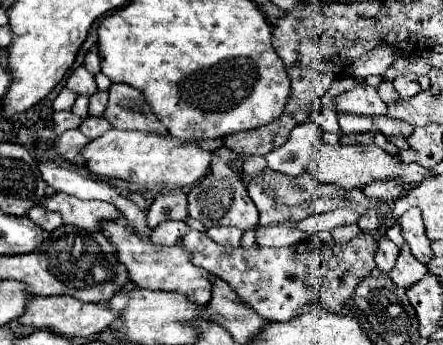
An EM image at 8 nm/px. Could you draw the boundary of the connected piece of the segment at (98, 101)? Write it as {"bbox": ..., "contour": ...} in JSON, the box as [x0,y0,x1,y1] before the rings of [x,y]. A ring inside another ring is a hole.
{"bbox":[90,91,108,115],"contour":[[[98,91],[94,97],[90,97],[90,115],[104,115],[108,93]]]}

